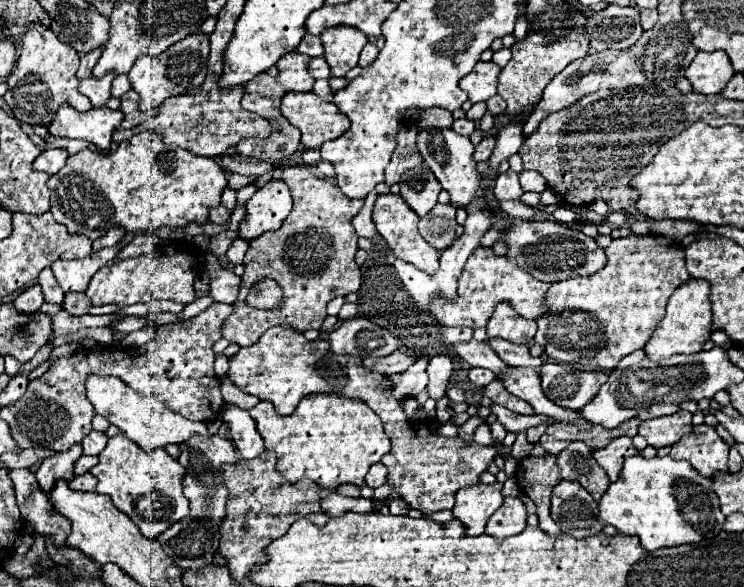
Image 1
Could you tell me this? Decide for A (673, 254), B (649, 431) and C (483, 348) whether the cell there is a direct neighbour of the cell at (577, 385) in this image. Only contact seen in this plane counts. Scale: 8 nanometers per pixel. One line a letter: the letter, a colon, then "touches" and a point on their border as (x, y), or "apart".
A: touches (589, 370)
B: apart
C: apart

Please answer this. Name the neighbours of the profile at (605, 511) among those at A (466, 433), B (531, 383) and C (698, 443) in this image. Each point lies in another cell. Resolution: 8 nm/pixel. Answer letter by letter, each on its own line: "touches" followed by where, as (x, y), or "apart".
A: apart
B: apart
C: touches (690, 465)

